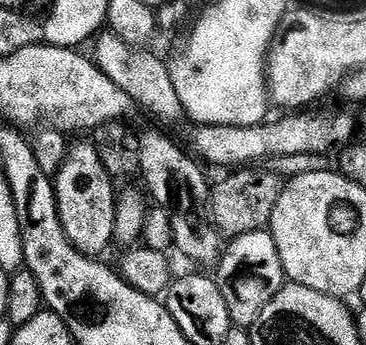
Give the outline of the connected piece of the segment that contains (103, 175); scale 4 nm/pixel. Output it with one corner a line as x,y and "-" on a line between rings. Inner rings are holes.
72,143
65,162
53,177
61,226
72,246
92,258
102,257
102,252
115,240
117,188
111,185
111,180
112,175
101,162
94,143

